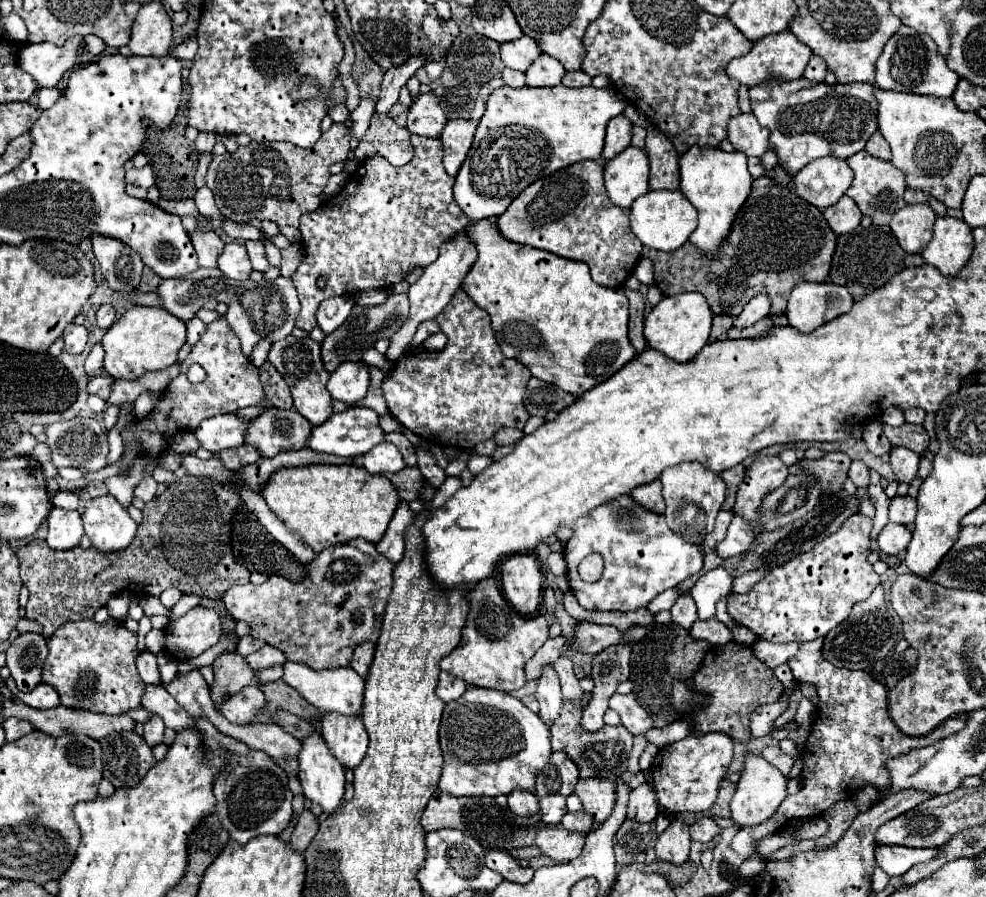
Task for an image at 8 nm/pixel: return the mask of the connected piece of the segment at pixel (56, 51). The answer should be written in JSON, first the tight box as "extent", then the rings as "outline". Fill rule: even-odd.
{"extent":[21,35,105,87],"outline":[[[73,35],[65,41],[63,47],[53,43],[35,43],[21,47],[21,69],[33,75],[39,87],[57,87],[65,71],[75,65],[93,63],[99,53],[105,51],[105,45],[91,47],[87,37]]]}

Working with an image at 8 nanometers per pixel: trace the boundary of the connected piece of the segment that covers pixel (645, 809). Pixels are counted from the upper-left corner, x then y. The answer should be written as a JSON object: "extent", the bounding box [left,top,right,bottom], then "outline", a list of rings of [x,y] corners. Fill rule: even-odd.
{"extent":[627,783,659,821],"outline":[[[643,783],[631,791],[627,817],[637,821],[655,821],[657,813],[659,813],[659,805],[655,799],[655,791],[649,783]]]}

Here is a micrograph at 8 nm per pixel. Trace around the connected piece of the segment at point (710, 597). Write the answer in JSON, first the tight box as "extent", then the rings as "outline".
{"extent":[689,567,733,620],"outline":[[[715,567],[699,577],[699,581],[689,589],[695,599],[698,617],[705,620],[715,615],[715,603],[731,593],[731,583],[733,577],[725,571],[725,567]]]}

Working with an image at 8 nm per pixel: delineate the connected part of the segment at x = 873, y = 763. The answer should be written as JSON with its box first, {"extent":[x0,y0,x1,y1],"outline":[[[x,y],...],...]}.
{"extent":[733,637,965,857],"outline":[[[823,637],[809,643],[801,643],[799,653],[791,657],[791,663],[787,661],[797,682],[813,684],[819,698],[819,713],[803,751],[801,791],[797,795],[789,795],[769,821],[739,829],[739,833],[733,837],[733,849],[743,857],[753,857],[757,853],[755,843],[767,835],[773,835],[775,831],[781,831],[787,821],[797,817],[821,815],[831,803],[851,797],[851,793],[863,787],[865,783],[873,783],[879,791],[883,791],[889,785],[885,759],[895,757],[899,753],[907,753],[915,747],[927,747],[965,727],[963,717],[949,717],[945,723],[941,723],[937,729],[923,737],[903,735],[889,717],[885,685],[875,681],[865,671],[849,671],[831,665],[823,657],[821,649]]]}

